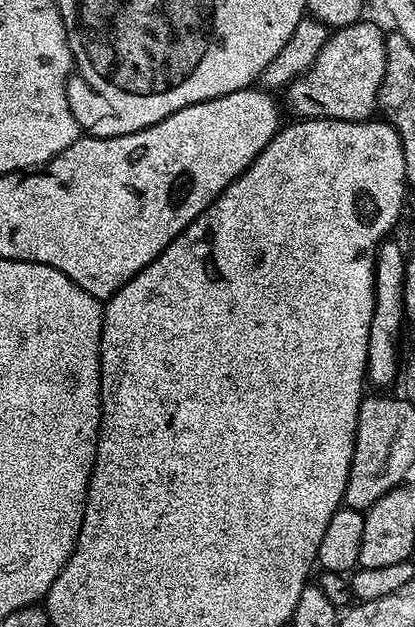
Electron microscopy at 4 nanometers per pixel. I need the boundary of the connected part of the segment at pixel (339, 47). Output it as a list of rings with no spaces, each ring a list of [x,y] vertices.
[[[360,20],[351,26],[340,26],[328,33],[317,60],[285,87],[287,102],[296,119],[332,118],[365,122],[376,113],[381,80],[385,80],[385,44],[387,34],[375,22]]]

